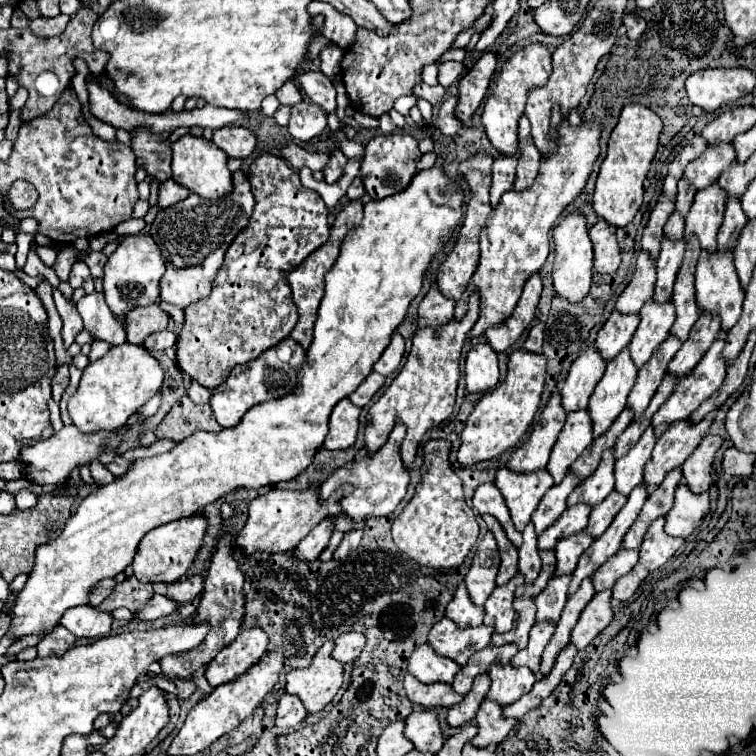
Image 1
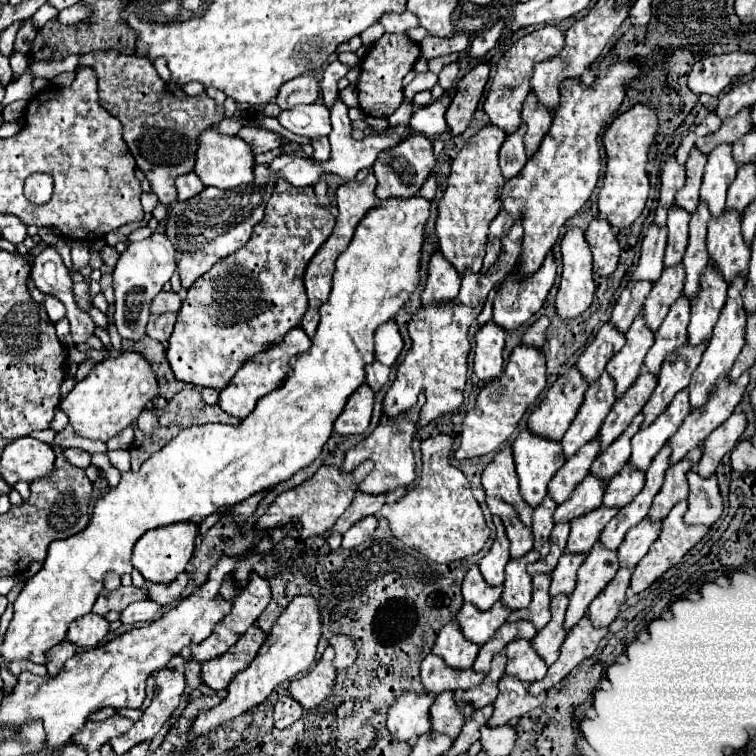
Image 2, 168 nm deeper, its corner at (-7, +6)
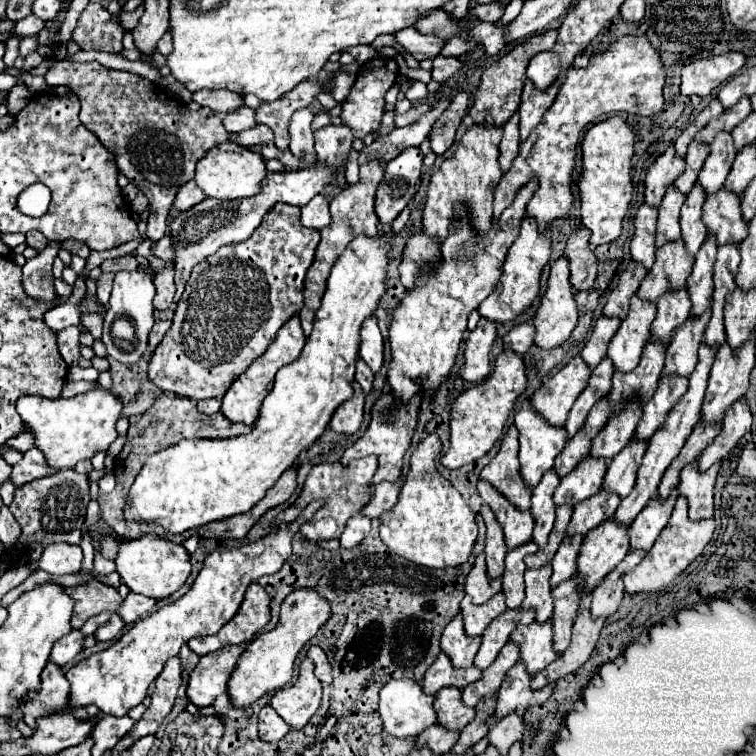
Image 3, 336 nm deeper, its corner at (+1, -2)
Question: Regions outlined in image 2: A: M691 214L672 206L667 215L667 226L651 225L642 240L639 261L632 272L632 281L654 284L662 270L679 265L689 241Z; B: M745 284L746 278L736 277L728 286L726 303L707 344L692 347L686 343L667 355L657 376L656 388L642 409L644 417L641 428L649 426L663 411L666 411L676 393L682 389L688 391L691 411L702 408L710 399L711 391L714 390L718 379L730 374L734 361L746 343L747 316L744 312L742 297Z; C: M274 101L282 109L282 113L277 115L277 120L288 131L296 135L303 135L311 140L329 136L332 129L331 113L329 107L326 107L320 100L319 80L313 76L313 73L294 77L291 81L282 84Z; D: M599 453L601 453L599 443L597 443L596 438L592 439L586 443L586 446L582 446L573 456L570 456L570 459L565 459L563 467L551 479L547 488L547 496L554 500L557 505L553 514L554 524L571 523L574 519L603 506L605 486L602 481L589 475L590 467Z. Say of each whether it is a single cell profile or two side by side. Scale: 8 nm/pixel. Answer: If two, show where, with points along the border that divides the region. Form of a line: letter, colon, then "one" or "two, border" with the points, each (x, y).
A: two, border (667, 226), (666, 245), (662, 259), (664, 268)
B: two, border (707, 344), (699, 362), (691, 373), (687, 388)
C: two, border (319, 99), (311, 103), (301, 103), (282, 110)
D: two, border (588, 473), (569, 496), (557, 506)

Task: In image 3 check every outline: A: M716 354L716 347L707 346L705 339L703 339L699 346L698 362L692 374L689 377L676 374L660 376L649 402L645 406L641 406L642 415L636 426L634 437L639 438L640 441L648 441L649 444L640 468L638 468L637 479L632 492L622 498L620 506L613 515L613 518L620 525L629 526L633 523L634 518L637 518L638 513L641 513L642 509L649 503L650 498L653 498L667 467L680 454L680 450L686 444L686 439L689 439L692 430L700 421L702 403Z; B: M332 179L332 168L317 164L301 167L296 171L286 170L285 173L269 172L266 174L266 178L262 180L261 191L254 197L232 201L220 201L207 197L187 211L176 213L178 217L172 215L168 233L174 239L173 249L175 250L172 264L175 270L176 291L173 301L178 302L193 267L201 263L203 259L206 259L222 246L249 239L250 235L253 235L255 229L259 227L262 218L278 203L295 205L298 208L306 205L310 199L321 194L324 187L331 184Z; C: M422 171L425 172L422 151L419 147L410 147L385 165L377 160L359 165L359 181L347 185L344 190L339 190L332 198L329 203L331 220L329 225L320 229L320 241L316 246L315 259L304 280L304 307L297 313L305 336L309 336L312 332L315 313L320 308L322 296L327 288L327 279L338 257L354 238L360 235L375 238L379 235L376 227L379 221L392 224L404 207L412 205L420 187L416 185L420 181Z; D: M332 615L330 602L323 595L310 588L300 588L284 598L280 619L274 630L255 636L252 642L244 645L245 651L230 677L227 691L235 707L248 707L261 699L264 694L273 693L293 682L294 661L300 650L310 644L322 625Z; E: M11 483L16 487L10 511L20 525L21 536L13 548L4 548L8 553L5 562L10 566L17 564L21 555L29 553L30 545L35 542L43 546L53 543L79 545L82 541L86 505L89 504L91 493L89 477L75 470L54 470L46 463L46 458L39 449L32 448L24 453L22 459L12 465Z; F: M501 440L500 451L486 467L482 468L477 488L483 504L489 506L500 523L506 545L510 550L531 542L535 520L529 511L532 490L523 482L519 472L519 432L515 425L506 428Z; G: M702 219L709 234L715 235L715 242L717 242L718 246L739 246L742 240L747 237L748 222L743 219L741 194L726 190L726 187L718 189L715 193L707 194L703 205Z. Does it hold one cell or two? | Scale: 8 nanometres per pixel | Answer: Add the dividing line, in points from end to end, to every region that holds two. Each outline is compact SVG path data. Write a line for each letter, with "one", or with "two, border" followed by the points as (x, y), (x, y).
A: two, border (689, 377), (685, 392), (677, 400), (677, 403), (665, 416), (664, 421), (648, 441)
B: one
C: two, border (384, 165), (383, 176), (377, 185), (374, 197), (374, 212), (379, 220)
D: one
E: two, border (57, 471), (33, 478), (16, 488)
F: two, border (480, 478), (489, 482), (519, 509), (528, 510)
G: one

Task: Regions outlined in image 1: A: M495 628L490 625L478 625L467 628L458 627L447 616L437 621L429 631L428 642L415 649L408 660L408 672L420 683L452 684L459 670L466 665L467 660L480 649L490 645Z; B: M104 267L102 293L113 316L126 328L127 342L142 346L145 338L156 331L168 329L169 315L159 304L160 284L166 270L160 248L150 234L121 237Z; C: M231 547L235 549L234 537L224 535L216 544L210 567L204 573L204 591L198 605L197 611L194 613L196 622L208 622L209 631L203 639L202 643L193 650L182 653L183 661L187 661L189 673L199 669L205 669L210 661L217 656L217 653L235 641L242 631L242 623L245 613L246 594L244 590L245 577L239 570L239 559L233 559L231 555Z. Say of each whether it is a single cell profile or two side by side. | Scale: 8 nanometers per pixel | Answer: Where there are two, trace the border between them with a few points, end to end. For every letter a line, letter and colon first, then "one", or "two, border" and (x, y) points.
A: two, border (428, 642), (438, 654), (452, 658), (461, 667)
B: two, border (156, 303), (133, 308), (125, 316), (124, 323)
C: one

